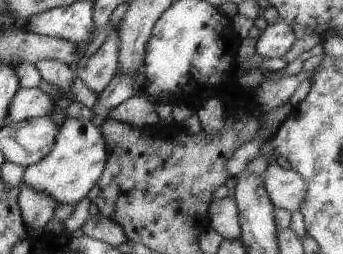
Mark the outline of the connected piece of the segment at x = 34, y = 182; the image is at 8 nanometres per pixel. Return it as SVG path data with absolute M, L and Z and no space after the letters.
M66 118L60 126L51 151L40 162L25 168L22 184L47 194L58 205L76 205L102 176L108 151L101 127L94 122Z

